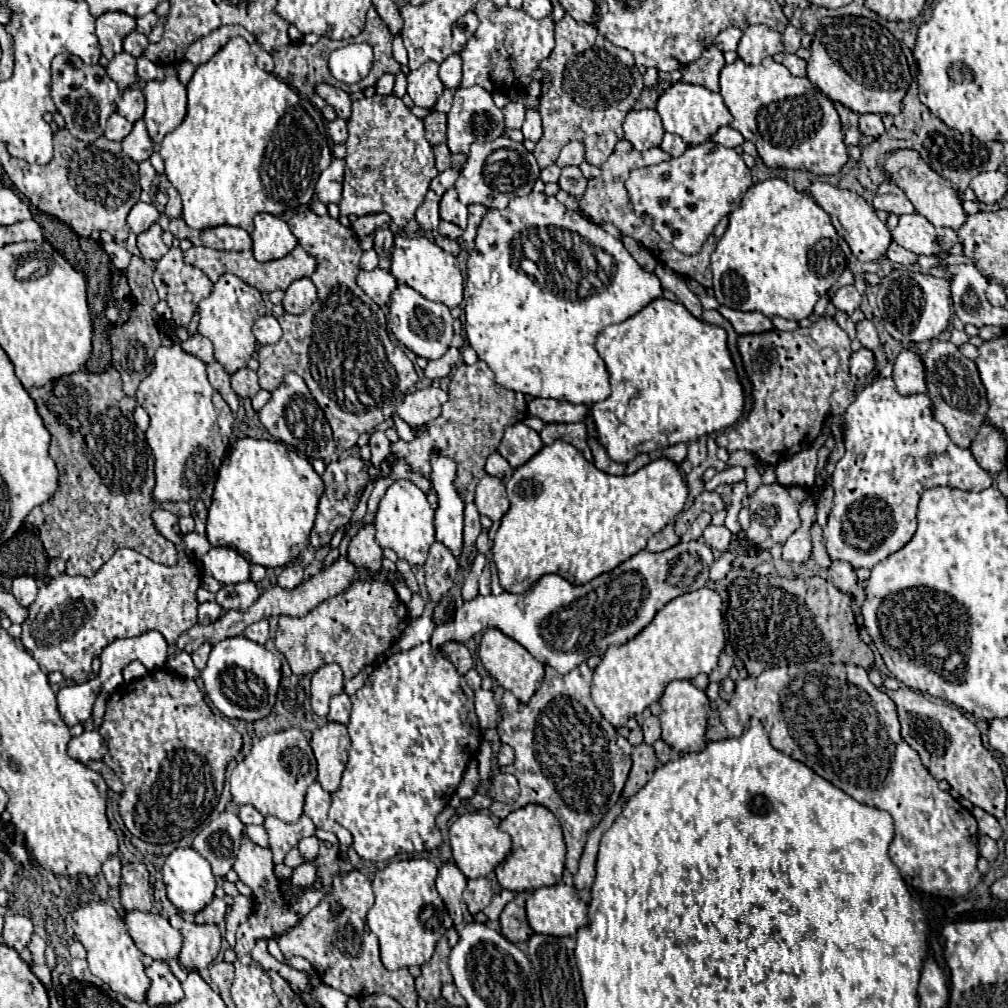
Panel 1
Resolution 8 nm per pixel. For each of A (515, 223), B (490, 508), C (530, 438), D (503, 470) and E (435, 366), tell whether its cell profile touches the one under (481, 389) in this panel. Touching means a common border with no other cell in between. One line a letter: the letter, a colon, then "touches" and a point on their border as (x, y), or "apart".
A: touches (494, 376)
B: touches (475, 487)
C: touches (504, 431)
D: touches (486, 459)
E: touches (454, 369)

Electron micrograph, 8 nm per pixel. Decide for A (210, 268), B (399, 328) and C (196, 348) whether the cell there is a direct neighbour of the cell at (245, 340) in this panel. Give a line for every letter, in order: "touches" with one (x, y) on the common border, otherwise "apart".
A: touches (239, 279)
B: apart
C: touches (211, 343)

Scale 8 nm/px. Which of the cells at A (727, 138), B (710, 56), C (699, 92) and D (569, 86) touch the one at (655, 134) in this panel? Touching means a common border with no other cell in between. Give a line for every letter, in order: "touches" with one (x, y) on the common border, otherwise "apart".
A: apart
B: apart
C: touches (660, 120)
D: touches (623, 122)

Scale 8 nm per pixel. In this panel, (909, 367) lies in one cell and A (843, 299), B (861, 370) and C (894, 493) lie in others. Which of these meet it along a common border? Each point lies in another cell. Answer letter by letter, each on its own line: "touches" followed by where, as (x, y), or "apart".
A: apart
B: apart
C: touches (902, 393)

